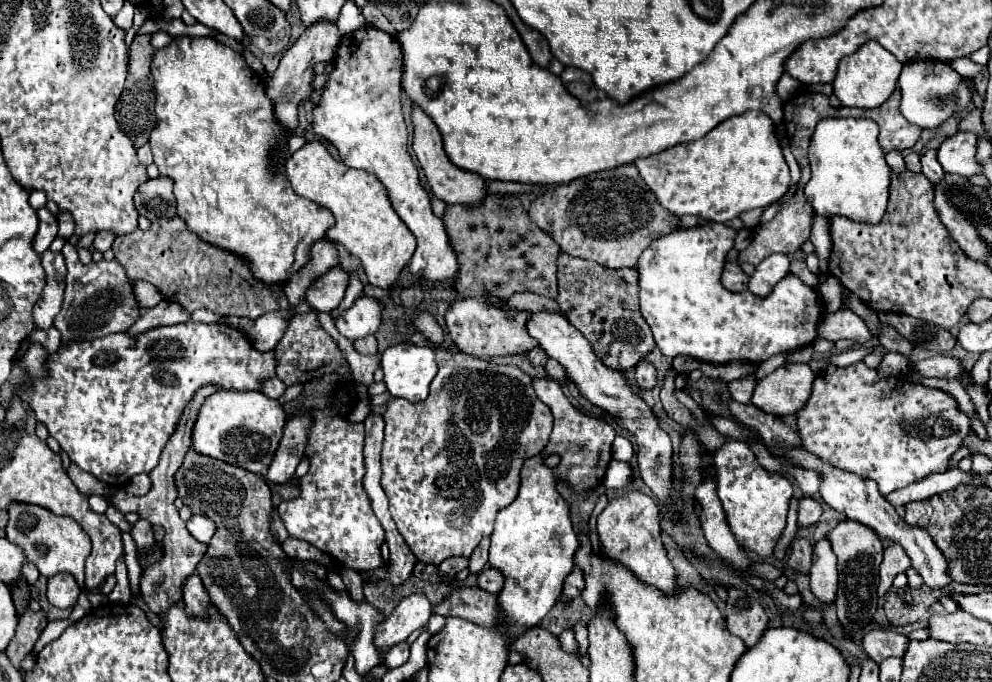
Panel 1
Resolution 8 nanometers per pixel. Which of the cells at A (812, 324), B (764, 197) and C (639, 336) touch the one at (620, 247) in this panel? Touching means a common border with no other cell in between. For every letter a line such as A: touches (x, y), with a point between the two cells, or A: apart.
A: touches (652, 242)
B: touches (653, 192)
C: touches (596, 263)

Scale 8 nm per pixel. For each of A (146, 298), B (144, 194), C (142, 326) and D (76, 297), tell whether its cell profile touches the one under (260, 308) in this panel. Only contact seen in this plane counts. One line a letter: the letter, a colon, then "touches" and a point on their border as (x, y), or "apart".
A: touches (153, 286)
B: touches (164, 218)
C: touches (178, 305)
D: touches (124, 270)

